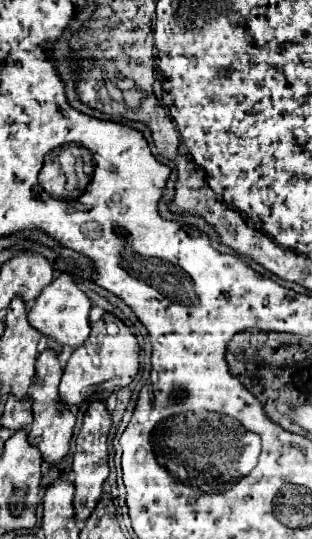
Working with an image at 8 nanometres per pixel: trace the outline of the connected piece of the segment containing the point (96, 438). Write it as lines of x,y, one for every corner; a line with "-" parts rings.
92,402
84,414
84,424
76,438
76,452
74,452
74,464
72,464
74,488
76,488
76,494
74,494
74,520
76,522
84,522
102,496
102,484
108,478
108,432
110,432
110,426
112,426
112,420
110,420
106,406
102,402

